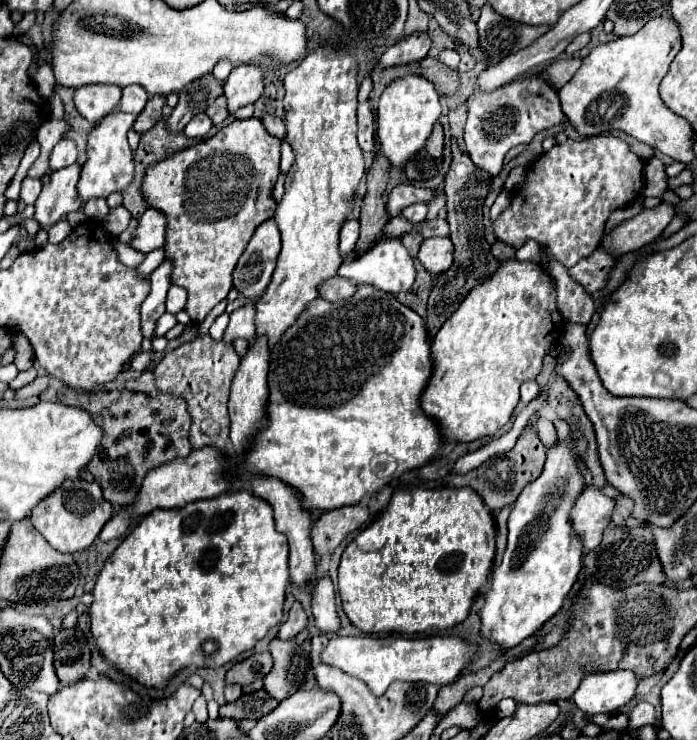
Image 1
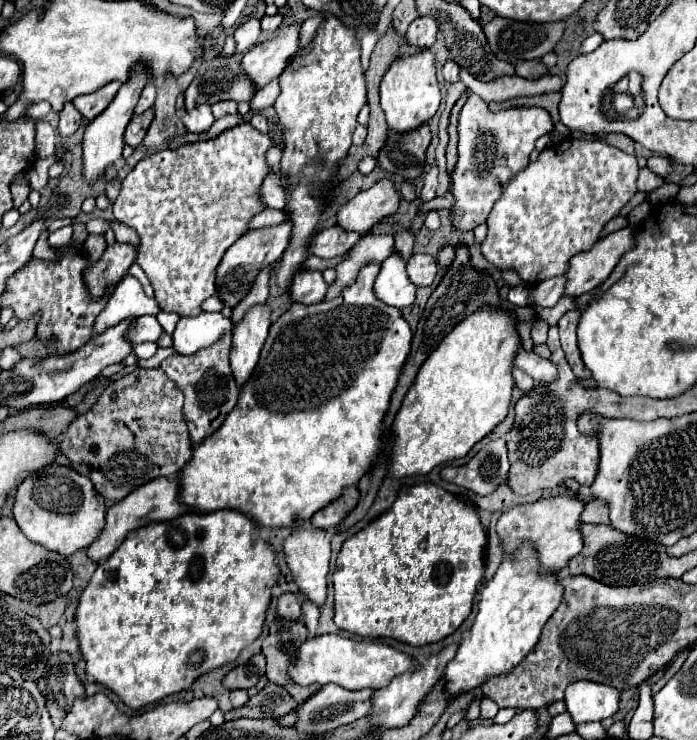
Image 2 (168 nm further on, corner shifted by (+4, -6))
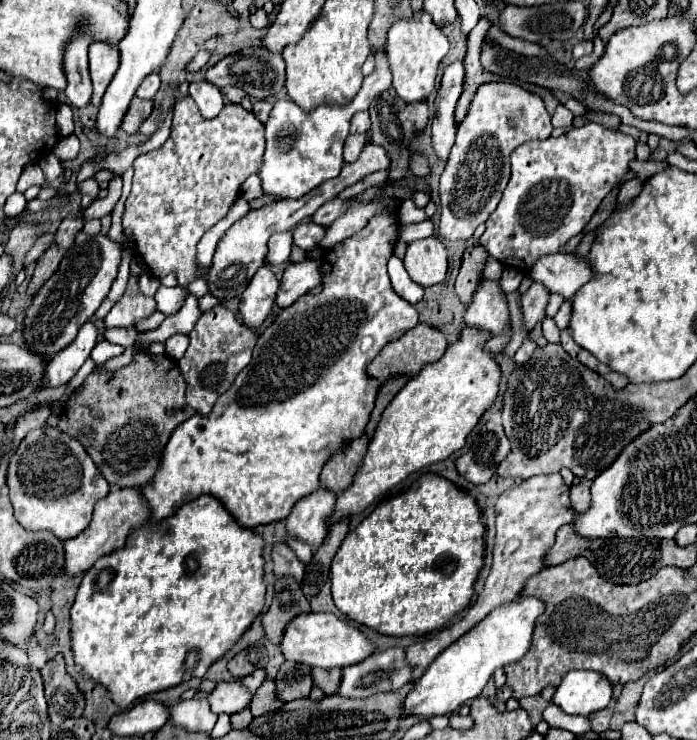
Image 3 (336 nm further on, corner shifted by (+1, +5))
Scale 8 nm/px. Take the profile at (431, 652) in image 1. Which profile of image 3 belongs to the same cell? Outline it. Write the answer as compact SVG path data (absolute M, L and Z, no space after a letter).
M314 611L300 613L286 625L282 633L280 649L288 661L304 663L310 667L324 667L324 669L354 665L356 661L362 661L368 655L372 655L372 643L364 637L360 629L338 619L334 613L314 613Z

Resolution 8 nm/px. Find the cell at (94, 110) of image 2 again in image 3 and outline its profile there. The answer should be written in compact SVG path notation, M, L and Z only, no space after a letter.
M94 41L90 45L90 79L94 85L92 105L100 107L102 95L110 85L114 73L118 69L118 49L104 41Z

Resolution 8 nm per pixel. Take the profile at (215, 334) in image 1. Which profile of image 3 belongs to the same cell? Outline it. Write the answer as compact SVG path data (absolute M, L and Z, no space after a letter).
M188 295L184 305L182 305L182 309L176 315L168 315L158 329L140 333L138 339L136 339L136 347L138 349L148 349L152 343L164 343L174 333L190 333L190 329L194 329L194 325L196 325L200 315L202 313L198 309L196 297Z

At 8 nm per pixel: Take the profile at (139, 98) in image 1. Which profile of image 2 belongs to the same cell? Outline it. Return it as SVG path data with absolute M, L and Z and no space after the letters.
M149 84L149 86L143 88L143 92L141 92L141 96L139 96L139 102L137 102L137 106L135 106L135 114L145 112L145 110L151 108L153 104L155 104L155 86Z

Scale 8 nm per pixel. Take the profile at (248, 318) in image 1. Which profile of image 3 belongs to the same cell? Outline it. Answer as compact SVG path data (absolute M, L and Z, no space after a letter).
M292 231L286 233L274 233L268 241L268 265L286 265L292 249Z

